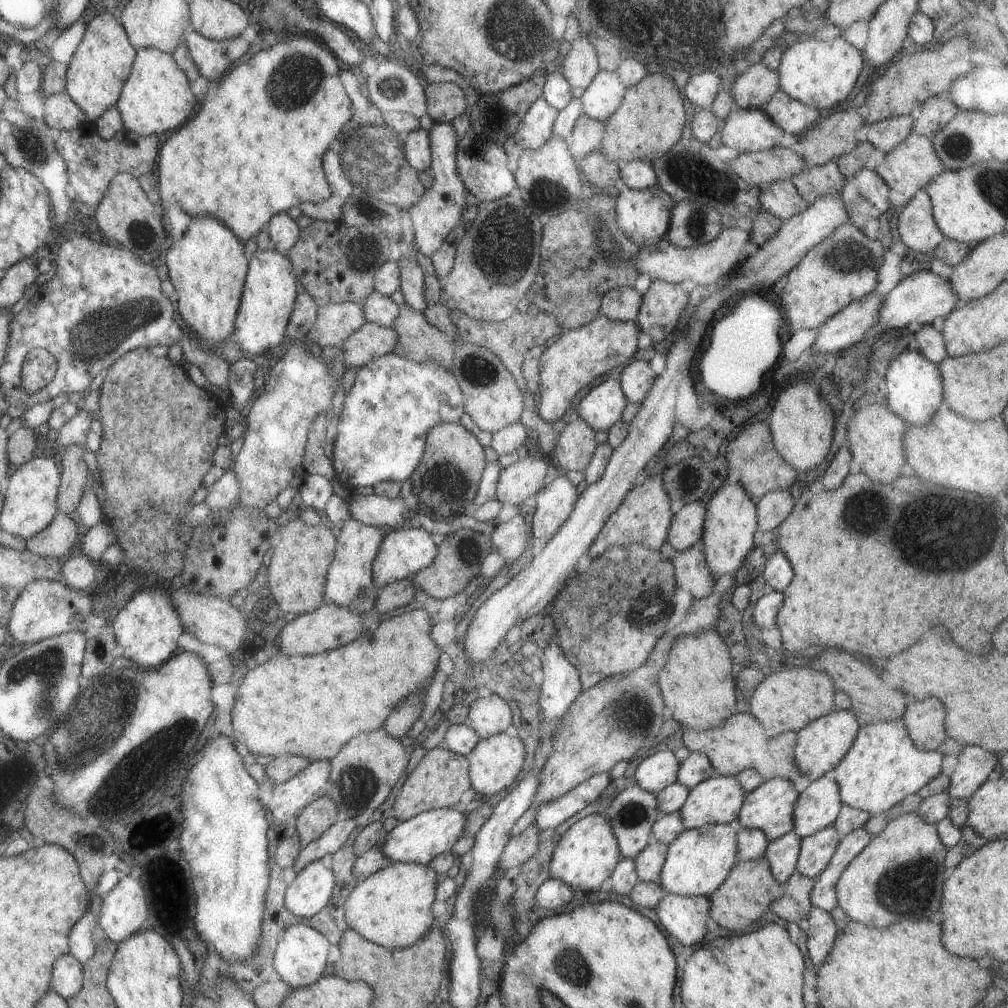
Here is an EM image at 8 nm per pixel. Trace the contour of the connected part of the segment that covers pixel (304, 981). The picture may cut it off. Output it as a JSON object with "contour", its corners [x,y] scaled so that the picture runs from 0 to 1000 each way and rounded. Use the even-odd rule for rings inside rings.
{"contour":[[[300,916],[290,917],[290,919],[282,922],[275,933],[271,948],[271,960],[273,964],[278,966],[280,973],[290,981],[312,976],[321,967],[321,962],[323,962],[325,940],[327,940],[327,935],[313,921],[306,921]]]}

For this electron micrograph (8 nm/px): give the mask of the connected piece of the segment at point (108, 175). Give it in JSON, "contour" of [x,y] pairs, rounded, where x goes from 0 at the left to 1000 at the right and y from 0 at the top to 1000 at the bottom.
{"contour":[[[79,128],[62,130],[55,143],[58,151],[63,157],[63,161],[65,161],[71,194],[90,204],[97,204],[113,175],[129,172],[137,178],[146,174],[147,171],[151,172],[160,147],[157,134],[137,135],[131,131],[125,131],[123,128],[109,138],[101,138],[93,131],[82,133]]]}

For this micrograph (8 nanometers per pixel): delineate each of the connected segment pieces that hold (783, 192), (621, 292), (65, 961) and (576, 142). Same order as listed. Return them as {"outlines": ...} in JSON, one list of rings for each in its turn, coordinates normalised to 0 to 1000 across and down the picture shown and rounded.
{"outlines":[[[[771,180],[756,188],[754,205],[777,220],[795,212],[803,204],[784,180]]],[[[607,286],[599,292],[594,312],[611,319],[630,319],[637,296],[630,286]]],[[[68,945],[60,948],[54,956],[49,983],[56,984],[65,993],[69,992],[81,980],[82,961],[82,956],[75,954]]],[[[576,114],[563,141],[564,151],[571,163],[575,162],[587,149],[594,148],[600,129],[600,121]]]]}

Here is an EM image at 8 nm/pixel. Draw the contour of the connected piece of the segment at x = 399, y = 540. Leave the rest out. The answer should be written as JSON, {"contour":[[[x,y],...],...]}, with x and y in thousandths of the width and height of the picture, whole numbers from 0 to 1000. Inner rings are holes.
{"contour":[[[416,523],[394,525],[385,527],[381,536],[377,538],[377,544],[373,548],[373,554],[369,558],[369,573],[373,583],[380,583],[395,575],[405,574],[424,563],[433,555],[435,542],[431,539],[429,531]]]}

